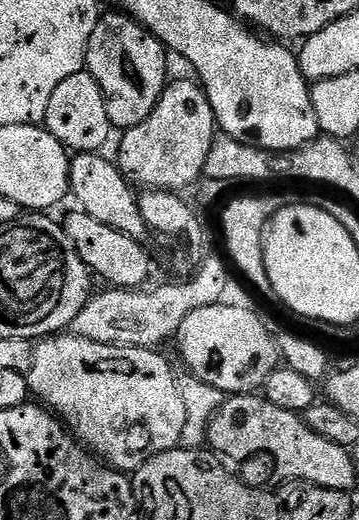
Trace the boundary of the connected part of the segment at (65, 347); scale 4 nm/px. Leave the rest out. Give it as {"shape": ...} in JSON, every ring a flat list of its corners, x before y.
{"shape":[[72,334,46,336,34,348,37,349,33,352,33,361,30,362,29,368,27,367,30,393,32,393,44,407,56,413,67,425,68,431,72,433,90,453,96,454,104,463,108,464,109,467,129,474,141,468,148,460,153,459,154,456,158,456,164,452,172,452,180,445,180,435,183,432,183,426,186,425,186,407,183,406,183,397,178,388,178,373,173,373,172,366,160,356,160,351,152,348,129,348,119,345,103,345,99,342,89,341,86,337,74,336]]}

